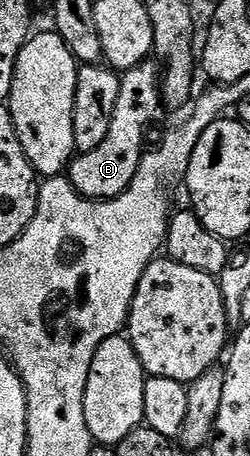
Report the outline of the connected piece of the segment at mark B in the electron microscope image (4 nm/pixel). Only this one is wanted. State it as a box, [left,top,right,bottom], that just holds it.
[69,59,161,199]

